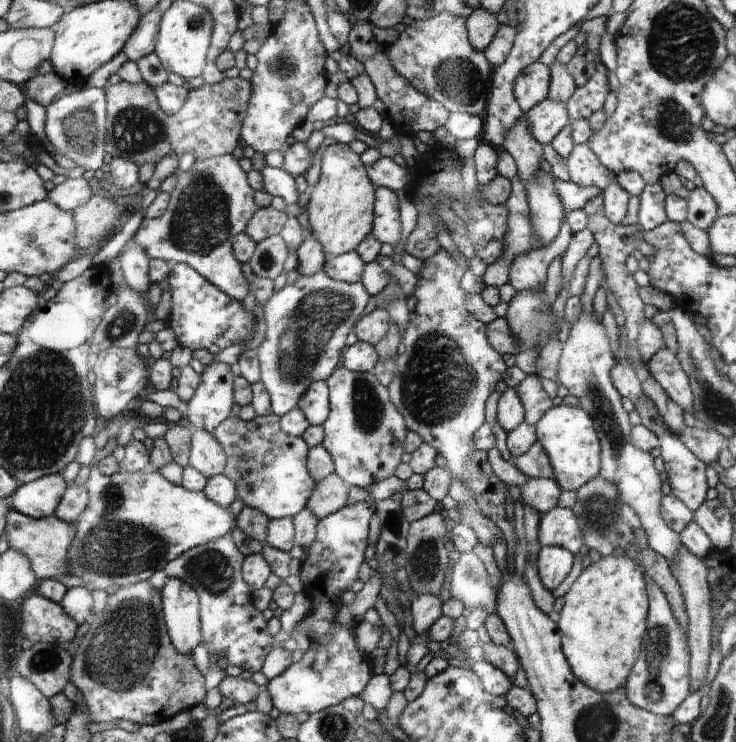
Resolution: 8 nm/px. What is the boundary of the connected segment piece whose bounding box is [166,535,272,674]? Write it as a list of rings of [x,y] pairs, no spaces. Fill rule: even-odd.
[[[227,535],[188,550],[171,562],[166,570],[171,577],[182,578],[197,590],[201,606],[201,634],[212,658],[254,674],[264,668],[272,648],[272,634],[268,634],[262,614],[250,602],[251,586],[241,572],[244,560],[245,556]]]

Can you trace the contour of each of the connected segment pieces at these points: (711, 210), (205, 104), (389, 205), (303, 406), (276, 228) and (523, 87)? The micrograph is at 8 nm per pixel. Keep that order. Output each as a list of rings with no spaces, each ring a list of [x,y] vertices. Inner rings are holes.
[[[698,184],[690,191],[687,202],[687,221],[696,228],[707,231],[718,218],[716,202],[710,192]]]
[[[242,77],[228,78],[216,86],[202,85],[198,89],[192,89],[190,98],[182,112],[171,115],[161,106],[155,88],[148,83],[132,84],[122,81],[112,85],[107,90],[109,97],[109,137],[107,150],[113,158],[126,158],[138,166],[146,164],[158,164],[164,156],[175,153],[178,157],[183,154],[194,154],[198,158],[216,158],[232,153],[237,146],[243,145],[241,140],[241,126],[244,124],[246,114],[249,110],[249,101],[252,97],[252,83]]]
[[[378,188],[374,205],[374,238],[382,244],[397,246],[401,238],[398,197],[389,188]]]
[[[325,381],[313,382],[298,407],[311,425],[324,425],[326,417],[332,411],[328,384]]]
[[[270,206],[257,210],[254,217],[250,218],[250,224],[245,231],[258,244],[268,238],[268,236],[279,235],[285,226],[285,211],[279,211]]]
[[[533,62],[525,68],[514,86],[514,94],[524,113],[549,96],[551,84],[552,74],[548,65]]]

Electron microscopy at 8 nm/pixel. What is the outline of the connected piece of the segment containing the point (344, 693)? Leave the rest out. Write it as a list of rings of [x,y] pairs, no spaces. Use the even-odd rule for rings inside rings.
[[[334,624],[332,640],[328,644],[309,642],[308,652],[302,660],[293,662],[280,676],[268,681],[266,690],[272,698],[272,706],[279,712],[297,716],[318,713],[334,705],[340,705],[350,696],[360,696],[372,678],[370,655],[358,650],[354,640],[355,629]]]

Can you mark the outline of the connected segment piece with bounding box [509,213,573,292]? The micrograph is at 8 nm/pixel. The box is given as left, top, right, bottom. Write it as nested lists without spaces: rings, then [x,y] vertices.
[[[565,213],[561,229],[554,242],[550,242],[546,248],[533,249],[526,254],[515,257],[513,266],[510,266],[509,283],[517,292],[542,292],[547,282],[547,272],[552,260],[561,257],[572,240],[571,231]]]

